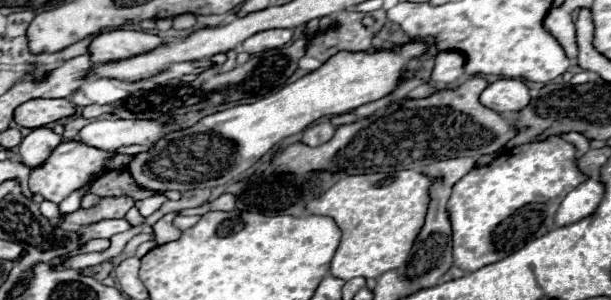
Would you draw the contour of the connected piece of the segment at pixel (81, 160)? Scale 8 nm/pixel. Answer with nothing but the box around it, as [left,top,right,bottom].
[29,141,115,201]

